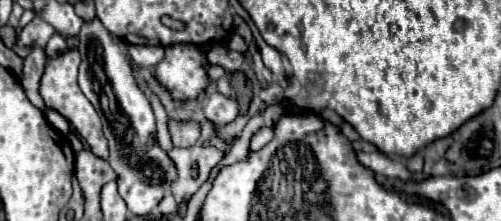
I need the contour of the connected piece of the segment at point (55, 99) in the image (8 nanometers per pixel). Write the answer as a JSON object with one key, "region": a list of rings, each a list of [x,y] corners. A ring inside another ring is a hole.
{"region":[[[66,49],[66,51],[58,53],[56,57],[48,57],[46,67],[44,67],[44,75],[40,79],[40,95],[42,95],[48,109],[58,111],[86,139],[86,143],[90,145],[90,151],[94,155],[98,155],[100,159],[108,159],[108,141],[102,133],[102,121],[98,117],[96,109],[92,107],[92,103],[80,91],[78,81],[76,81],[78,65],[80,65],[78,49]]]}

